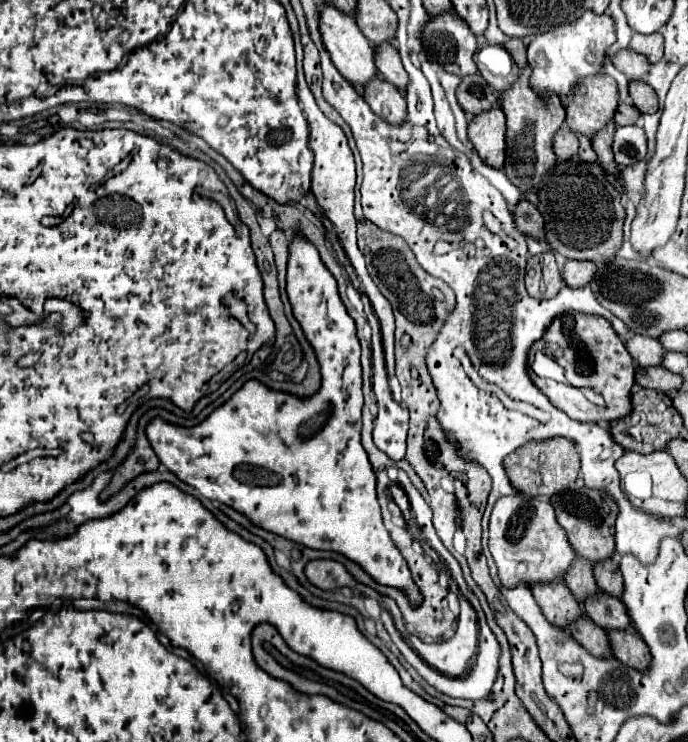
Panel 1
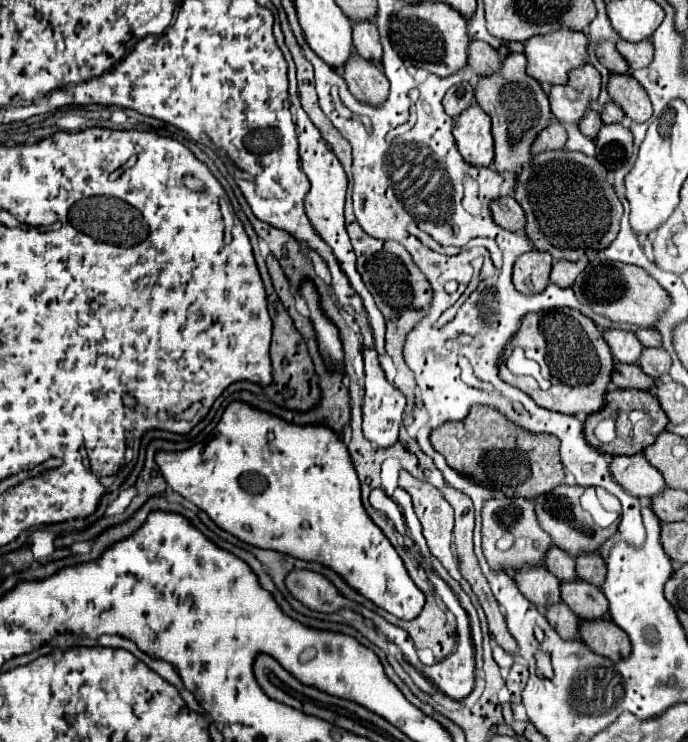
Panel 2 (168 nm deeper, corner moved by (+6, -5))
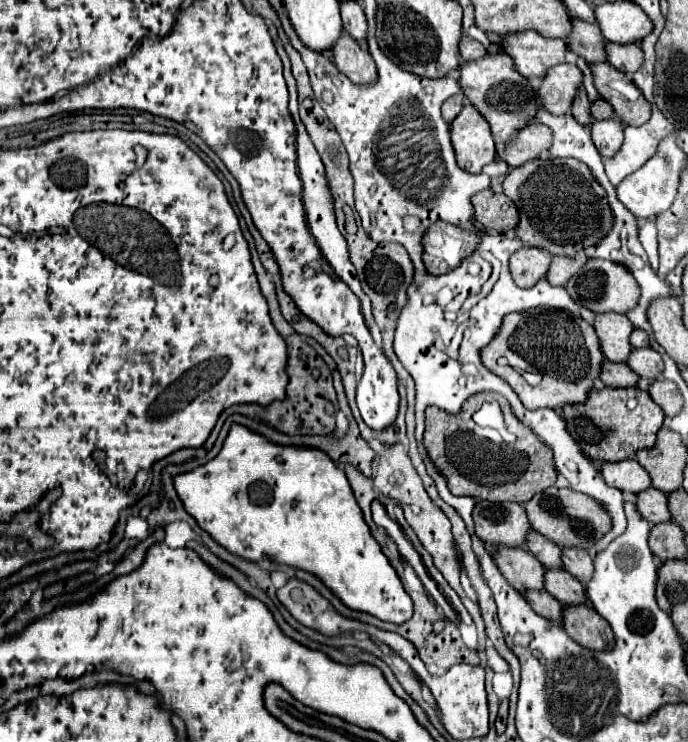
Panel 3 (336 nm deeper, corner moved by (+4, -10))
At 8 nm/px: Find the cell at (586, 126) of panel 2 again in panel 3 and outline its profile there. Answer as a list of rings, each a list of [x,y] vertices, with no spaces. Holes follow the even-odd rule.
[[[580,87],[578,95],[576,95],[576,99],[574,99],[572,113],[574,113],[574,119],[576,119],[580,125],[590,125],[590,123],[592,123],[592,115],[590,115],[590,101],[588,101],[588,97],[586,97],[584,87]]]

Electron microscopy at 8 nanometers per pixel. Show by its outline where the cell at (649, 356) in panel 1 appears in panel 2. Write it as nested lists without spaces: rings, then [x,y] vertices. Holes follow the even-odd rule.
[[[608,328],[602,332],[606,344],[610,346],[612,356],[618,362],[624,364],[636,364],[638,354],[642,354],[644,346],[638,342],[636,334],[632,330],[618,330],[618,328]]]

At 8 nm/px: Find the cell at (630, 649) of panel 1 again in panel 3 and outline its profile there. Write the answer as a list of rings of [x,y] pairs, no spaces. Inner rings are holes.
[[[586,605],[564,607],[564,629],[576,643],[592,651],[606,651],[614,647],[610,623]]]

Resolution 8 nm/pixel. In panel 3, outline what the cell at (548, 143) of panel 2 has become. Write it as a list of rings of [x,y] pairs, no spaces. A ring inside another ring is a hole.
[[[530,123],[518,133],[518,137],[504,147],[504,161],[510,167],[520,167],[522,163],[544,157],[552,145],[552,131],[542,123]]]

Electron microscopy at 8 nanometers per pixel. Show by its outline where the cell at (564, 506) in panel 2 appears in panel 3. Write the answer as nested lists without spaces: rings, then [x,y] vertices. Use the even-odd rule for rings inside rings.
[[[548,487],[546,491],[534,495],[526,503],[526,513],[532,523],[532,529],[536,529],[546,539],[554,541],[558,547],[580,547],[590,549],[598,539],[610,531],[610,515],[604,511],[604,505],[596,503],[596,499],[576,493],[572,489],[558,489]]]

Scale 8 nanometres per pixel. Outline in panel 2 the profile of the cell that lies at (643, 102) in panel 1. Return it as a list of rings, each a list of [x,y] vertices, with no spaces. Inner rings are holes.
[[[610,74],[608,94],[634,122],[646,122],[652,116],[652,106],[646,90],[630,74]]]

